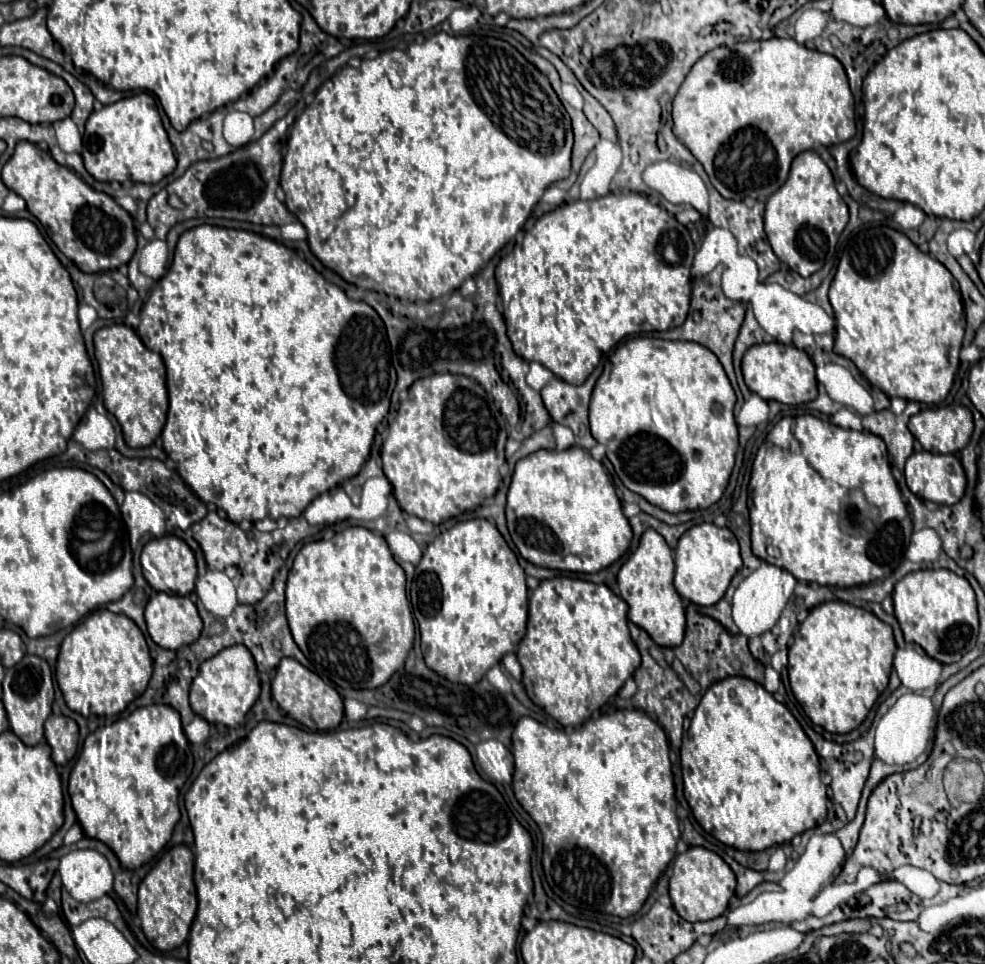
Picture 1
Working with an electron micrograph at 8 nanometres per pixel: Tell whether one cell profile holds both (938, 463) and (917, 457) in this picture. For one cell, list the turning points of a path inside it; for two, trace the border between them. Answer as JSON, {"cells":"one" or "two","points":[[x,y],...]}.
{"cells":"one","points":[[927,463]]}

